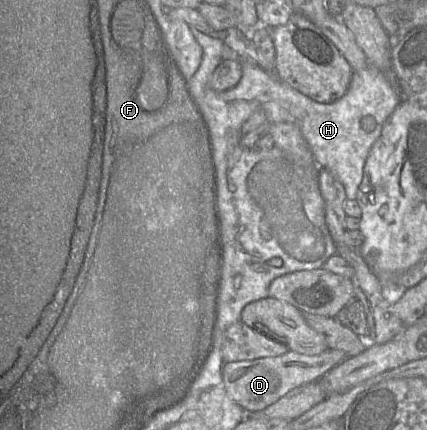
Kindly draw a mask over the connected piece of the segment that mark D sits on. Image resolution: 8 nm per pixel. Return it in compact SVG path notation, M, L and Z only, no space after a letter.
M332 349L319 355L303 355L289 350L277 357L225 363L223 382L228 396L247 413L260 412L290 391L318 381L346 358L348 357L342 351Z

